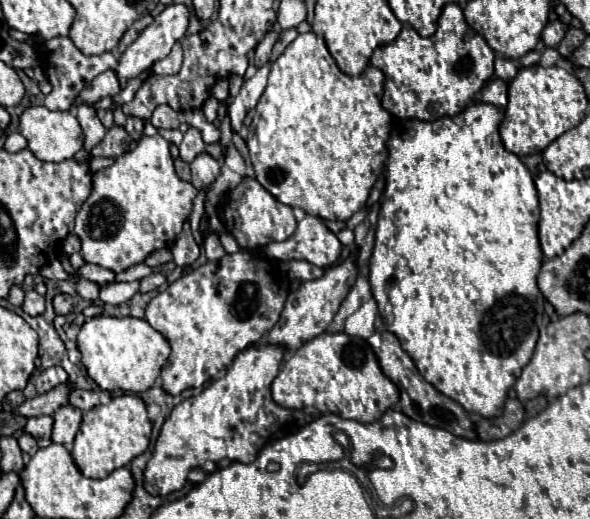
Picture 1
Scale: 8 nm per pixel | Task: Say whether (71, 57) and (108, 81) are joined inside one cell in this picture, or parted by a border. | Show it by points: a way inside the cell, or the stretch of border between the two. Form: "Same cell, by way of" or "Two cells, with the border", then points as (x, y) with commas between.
Two cells, with the border (75, 106), (75, 101), (82, 93), (82, 90), (87, 88), (96, 76), (106, 72), (106, 70), (115, 69)

